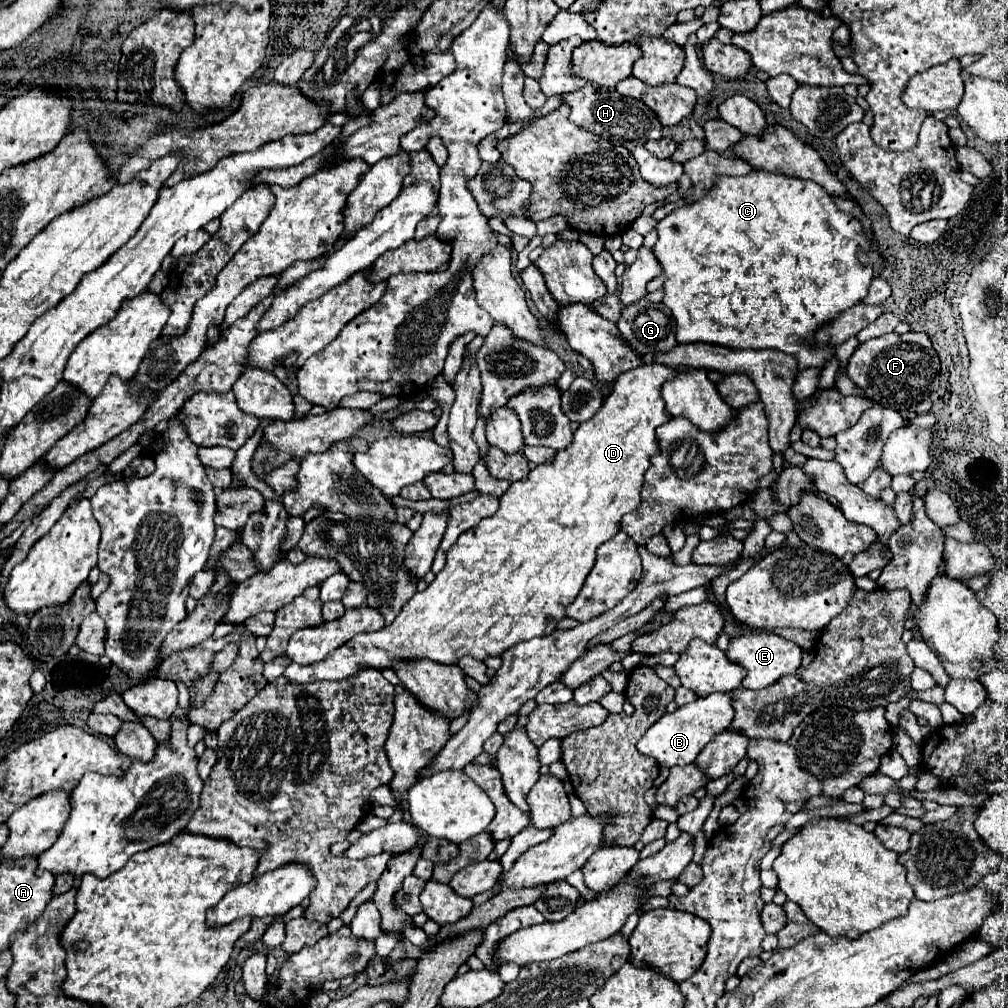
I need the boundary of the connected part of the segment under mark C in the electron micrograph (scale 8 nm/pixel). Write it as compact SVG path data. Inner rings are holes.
M752 170L746 176L718 176L714 186L704 194L704 198L670 212L666 218L662 218L656 224L656 232L658 232L658 242L654 244L652 252L664 270L664 278L666 278L664 280L664 304L670 308L670 312L676 320L676 340L680 344L712 342L712 344L736 346L736 348L776 348L776 350L782 350L786 354L798 356L800 370L804 370L808 366L822 368L826 364L826 360L834 352L830 352L830 350L826 350L826 352L824 350L808 350L808 344L812 342L814 330L820 324L836 318L836 314L840 314L842 310L858 304L860 298L864 298L864 294L868 292L870 280L874 278L872 270L868 270L866 266L862 268L858 258L856 258L856 250L864 244L864 234L860 234L860 222L856 222L856 218L852 218L848 214L844 216L836 208L836 204L832 202L830 194L822 186L818 186L816 182L792 178L792 176L784 176L784 174Z

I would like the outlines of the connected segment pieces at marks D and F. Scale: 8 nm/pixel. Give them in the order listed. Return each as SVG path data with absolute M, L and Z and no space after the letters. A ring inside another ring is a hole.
M652 362L620 374L602 410L578 426L572 444L566 450L558 450L552 462L538 464L530 470L528 480L510 484L506 494L500 496L498 512L460 534L452 552L446 556L446 566L426 590L416 592L402 606L390 626L368 634L356 634L316 666L290 664L282 676L288 682L306 684L348 678L360 666L386 668L392 666L394 658L426 656L442 664L456 664L460 656L468 654L484 660L486 656L500 656L518 642L552 634L556 624L566 616L566 606L582 590L594 566L592 558L596 548L618 534L624 514L640 506L640 490L644 486L644 474L650 468L650 458L660 454L656 428L670 420L662 398L662 384L668 382L668 378L676 378L680 372L680 368Z
M906 332L906 334L886 334L862 342L848 360L846 372L850 380L864 390L864 394L876 406L892 410L908 410L928 398L938 390L940 360L932 348L930 338L924 332Z

